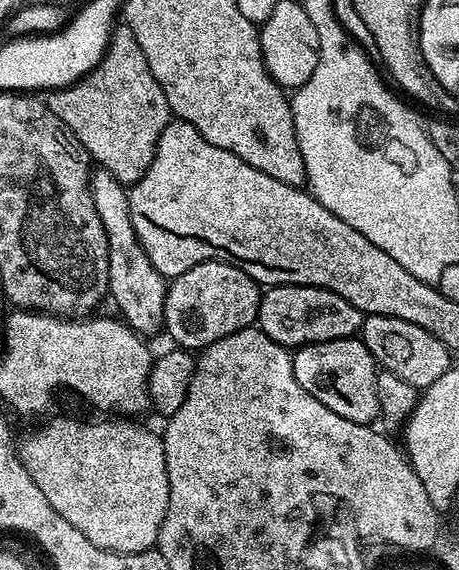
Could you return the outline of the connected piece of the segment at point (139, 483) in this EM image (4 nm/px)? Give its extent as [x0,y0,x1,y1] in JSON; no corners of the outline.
[19,417,169,554]

